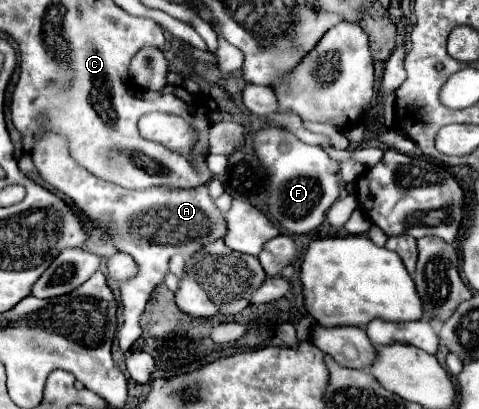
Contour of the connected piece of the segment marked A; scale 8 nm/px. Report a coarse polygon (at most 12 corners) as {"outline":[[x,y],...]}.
{"outline":[[46,134],[40,176],[114,236],[140,272],[120,284],[124,352],[170,272],[226,232],[208,186],[124,190]]}

